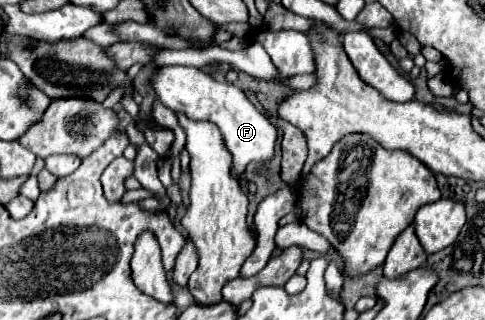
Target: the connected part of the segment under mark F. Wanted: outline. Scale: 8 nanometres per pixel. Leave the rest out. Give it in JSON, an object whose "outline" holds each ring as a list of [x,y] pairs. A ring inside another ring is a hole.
{"outline":[[[158,66],[150,82],[160,102],[170,110],[186,112],[194,120],[214,122],[220,128],[226,146],[230,146],[228,150],[236,160],[234,166],[238,174],[246,168],[248,162],[268,164],[274,158],[274,146],[278,140],[276,128],[254,108],[254,104],[250,104],[246,94],[234,84],[226,80],[218,82],[192,66]]]}

